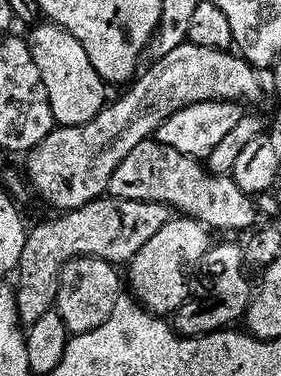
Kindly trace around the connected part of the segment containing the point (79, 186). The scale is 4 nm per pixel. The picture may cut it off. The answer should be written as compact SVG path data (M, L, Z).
M186 43L178 46L178 50L170 50L170 54L159 57L152 63L156 64L150 65L148 69L145 67L127 89L129 92L121 100L113 99L100 111L98 118L94 118L94 122L86 122L82 126L69 128L58 126L39 146L27 153L27 183L31 191L37 192L50 207L60 208L56 210L61 213L73 212L75 208L81 208L101 199L108 192L110 178L114 178L114 170L118 170L118 166L122 166L126 158L130 158L130 150L138 150L142 142L153 139L156 131L174 114L195 104L205 104L215 100L245 102L244 100L256 100L260 96L261 73L253 68L243 56L232 50Z

